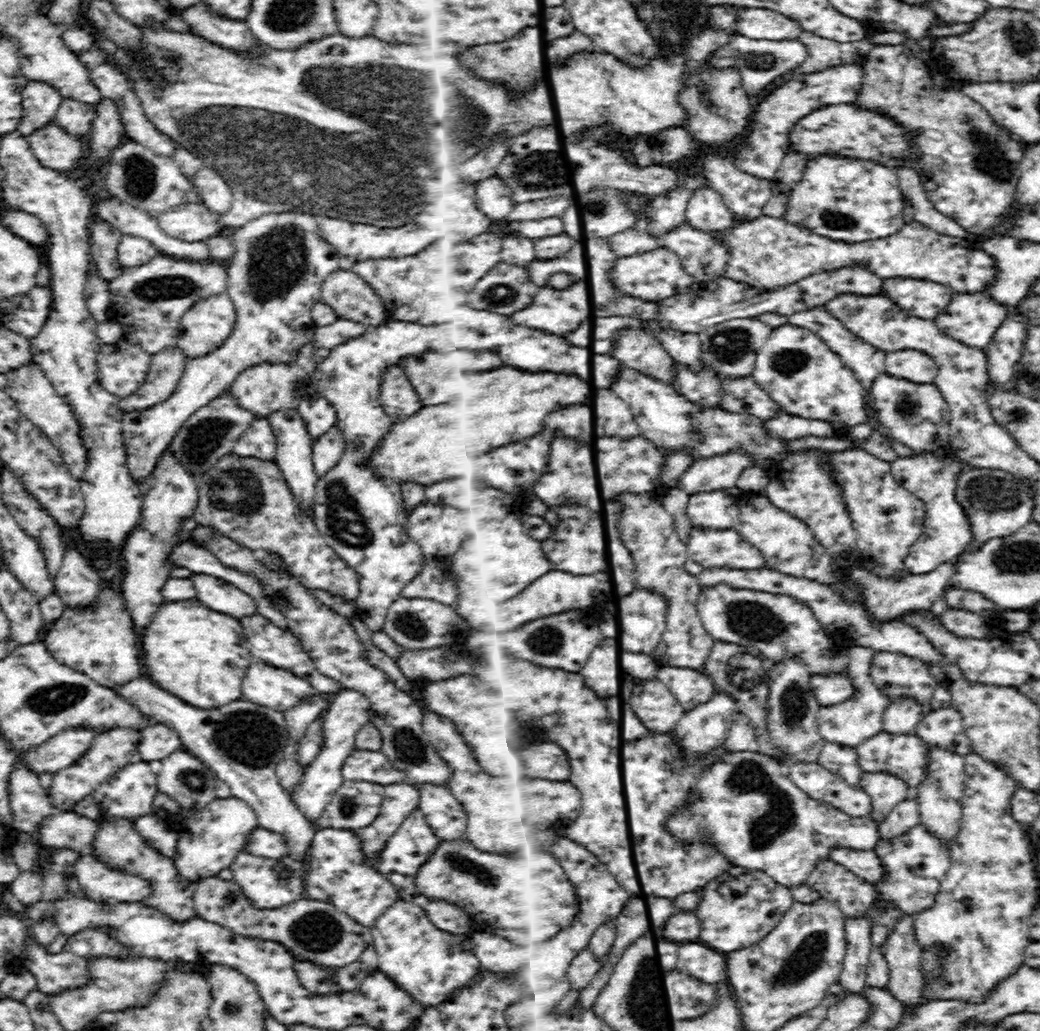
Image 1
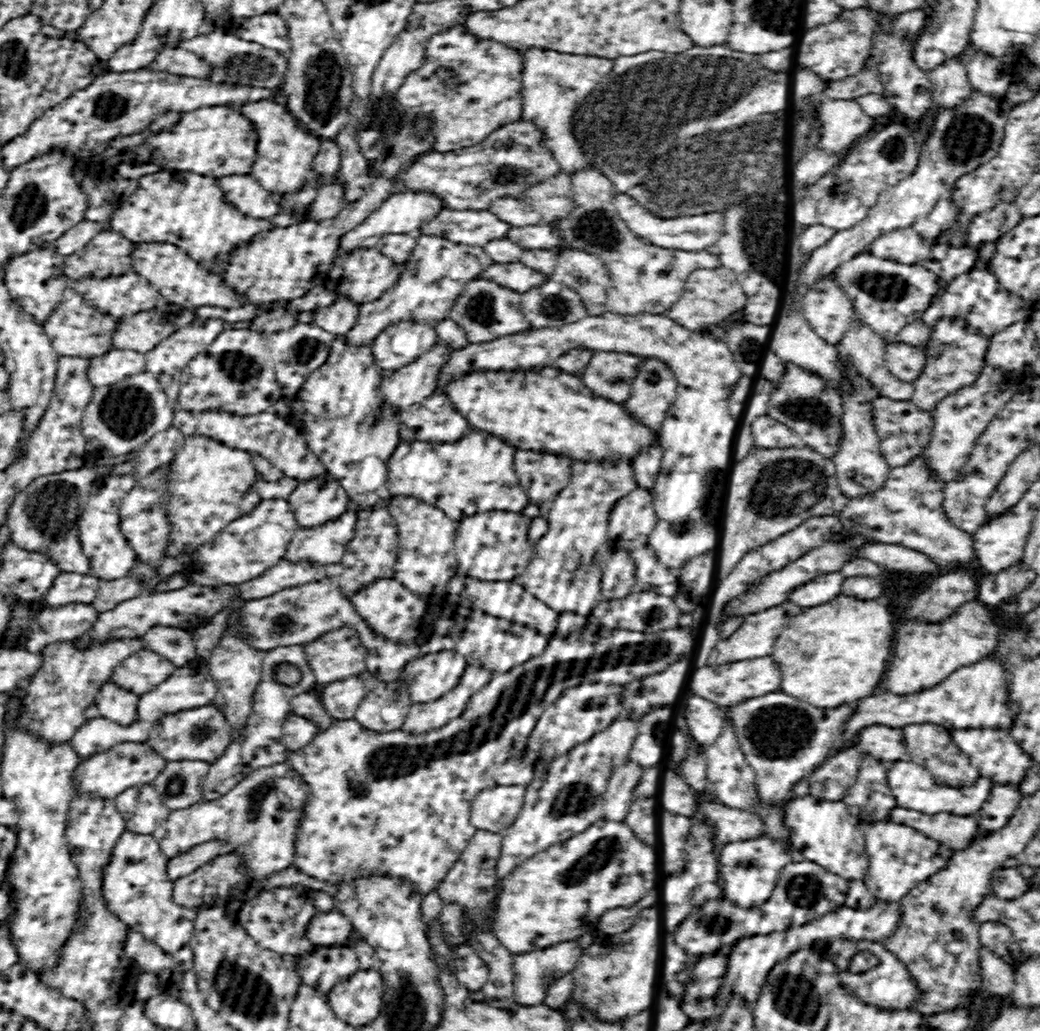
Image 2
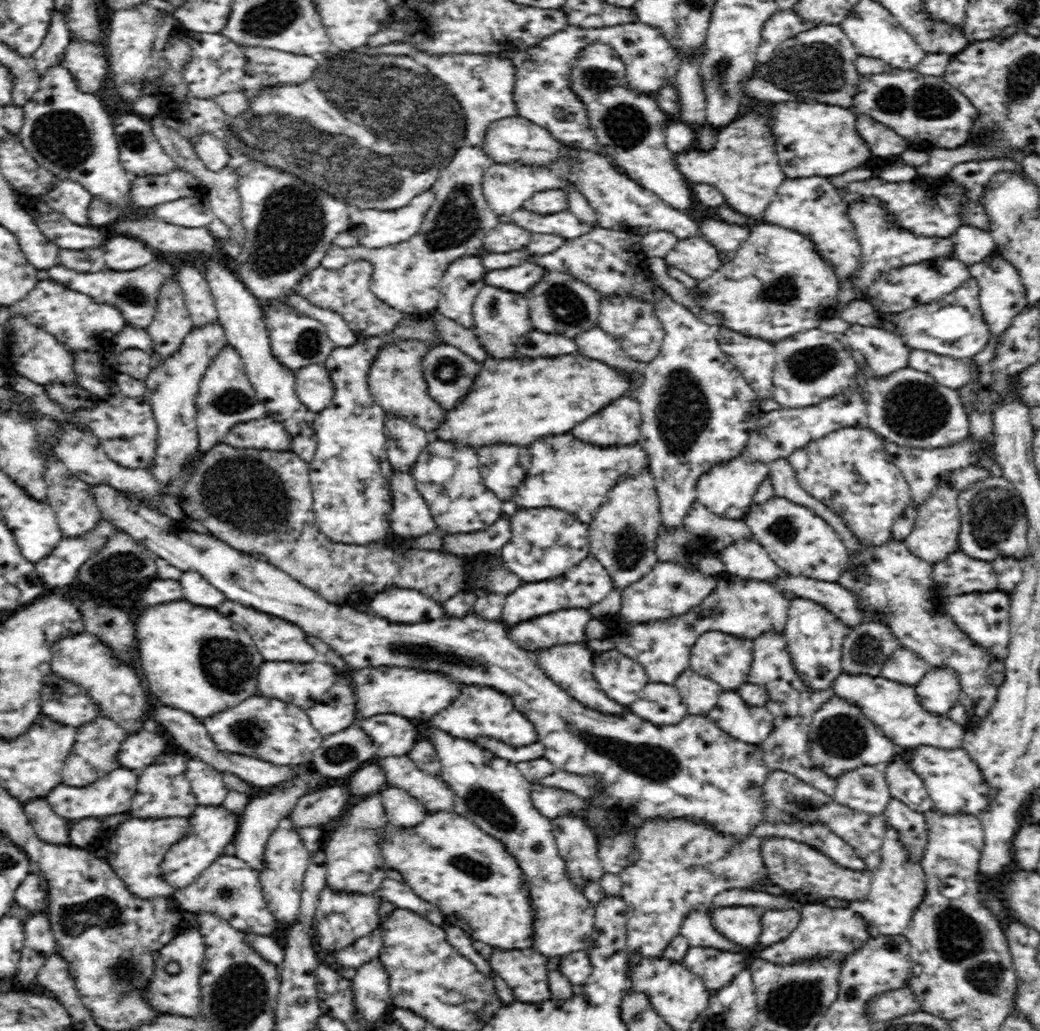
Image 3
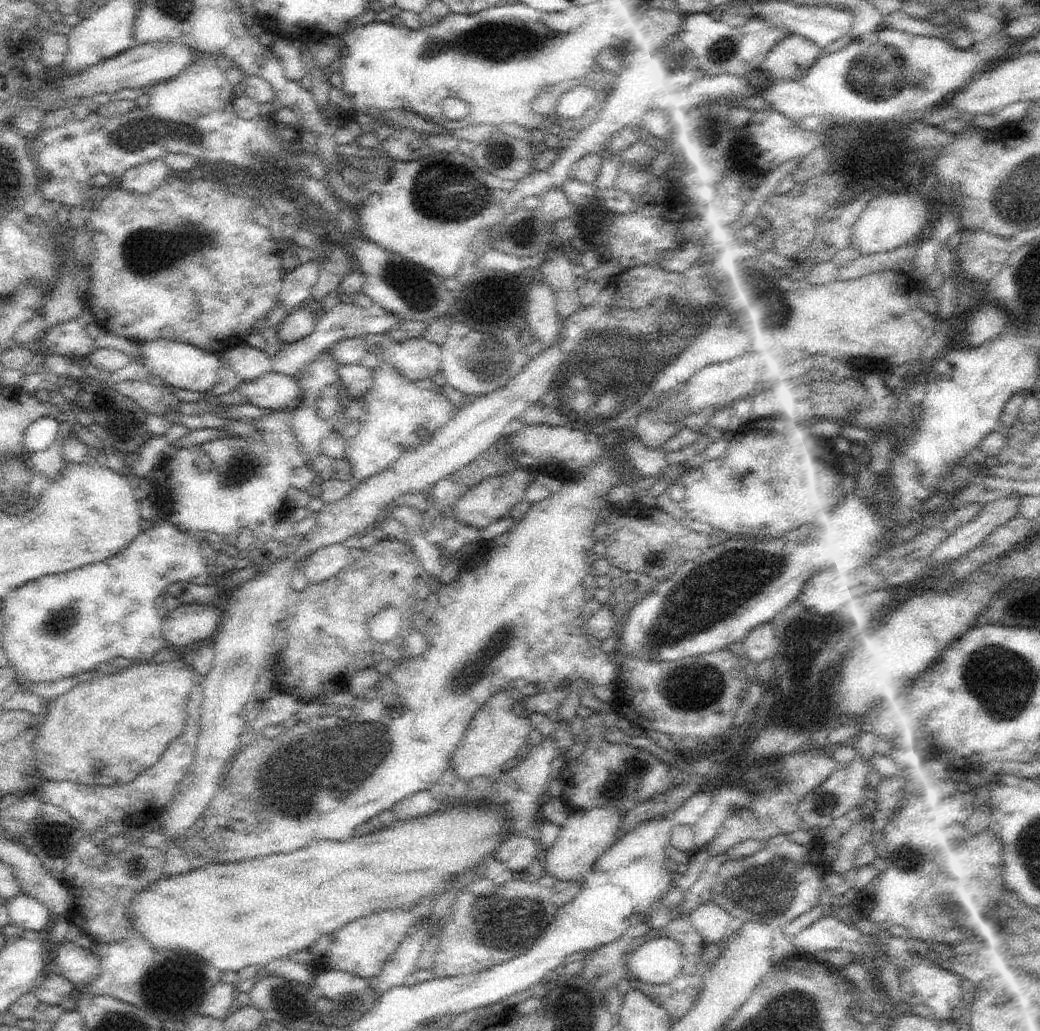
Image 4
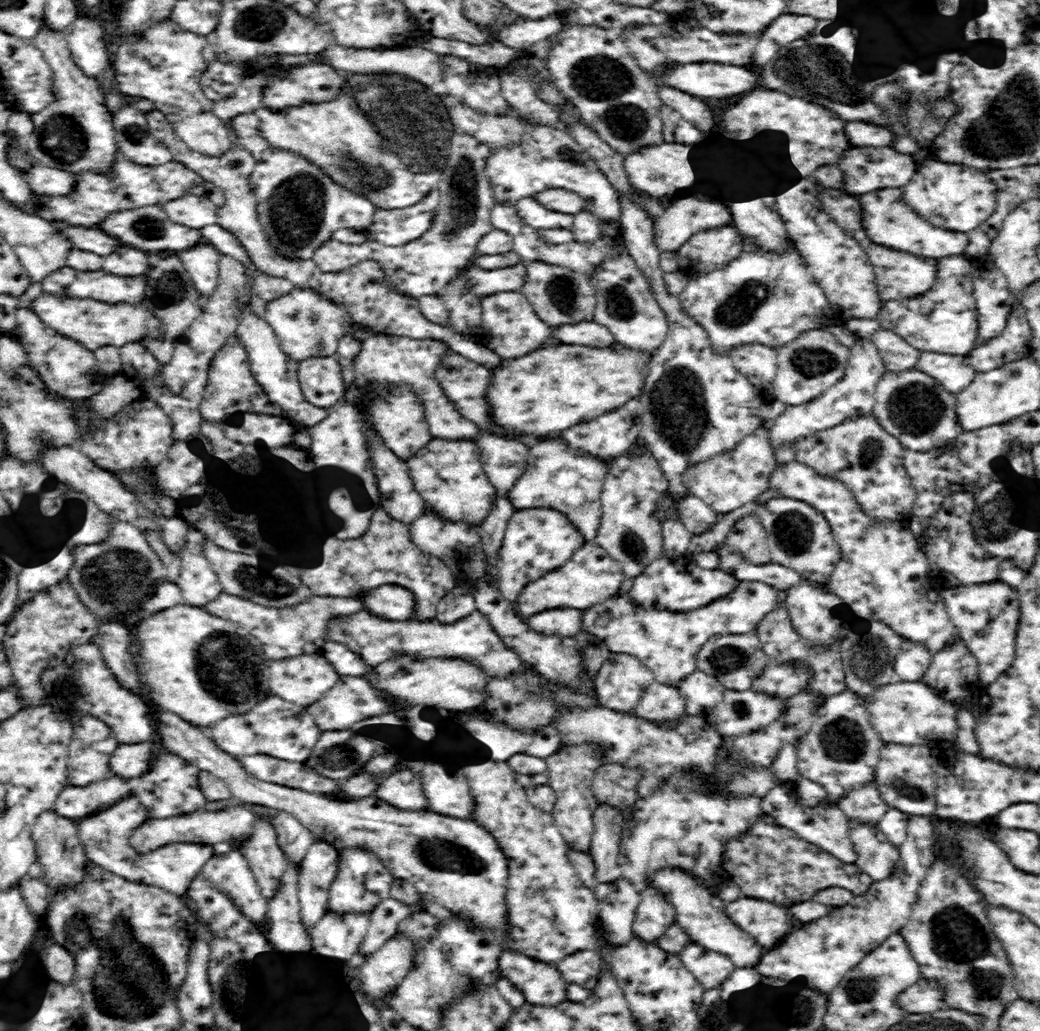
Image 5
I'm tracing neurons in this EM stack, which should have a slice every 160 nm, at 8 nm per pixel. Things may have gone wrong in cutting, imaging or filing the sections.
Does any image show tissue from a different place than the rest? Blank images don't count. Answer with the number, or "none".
4

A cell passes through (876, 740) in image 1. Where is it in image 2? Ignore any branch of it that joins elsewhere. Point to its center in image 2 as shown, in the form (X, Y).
(105, 775)

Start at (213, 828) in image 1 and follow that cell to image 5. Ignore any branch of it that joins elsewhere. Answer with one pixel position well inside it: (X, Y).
(105, 838)

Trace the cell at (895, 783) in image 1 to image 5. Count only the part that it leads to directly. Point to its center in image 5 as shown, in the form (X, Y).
(821, 954)

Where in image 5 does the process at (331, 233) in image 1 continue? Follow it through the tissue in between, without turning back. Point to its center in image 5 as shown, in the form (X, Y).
(392, 227)

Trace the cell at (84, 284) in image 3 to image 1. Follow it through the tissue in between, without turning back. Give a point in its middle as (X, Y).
(149, 300)

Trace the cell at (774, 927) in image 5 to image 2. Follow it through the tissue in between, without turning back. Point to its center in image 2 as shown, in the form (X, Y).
(331, 928)

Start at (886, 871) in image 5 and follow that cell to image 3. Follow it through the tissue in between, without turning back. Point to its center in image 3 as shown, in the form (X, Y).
(785, 799)

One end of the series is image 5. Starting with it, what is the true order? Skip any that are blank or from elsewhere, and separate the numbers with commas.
5, 3, 2, 1

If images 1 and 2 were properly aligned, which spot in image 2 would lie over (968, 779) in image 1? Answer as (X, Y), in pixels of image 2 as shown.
(67, 785)

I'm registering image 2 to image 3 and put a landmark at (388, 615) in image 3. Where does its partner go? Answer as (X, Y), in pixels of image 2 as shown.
(666, 617)

